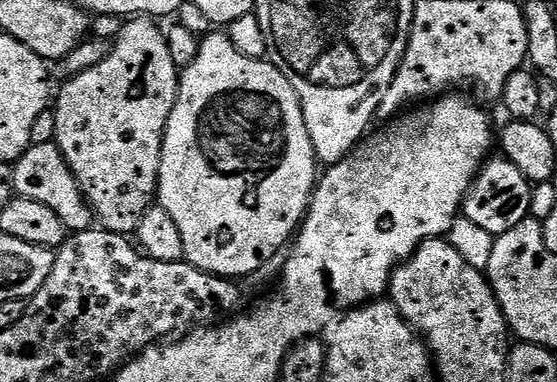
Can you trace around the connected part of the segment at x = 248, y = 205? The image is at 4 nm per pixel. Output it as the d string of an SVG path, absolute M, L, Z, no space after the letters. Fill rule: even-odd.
M212 33L206 36L199 44L197 61L189 67L182 68L179 77L179 96L167 122L161 149L157 203L165 209L165 213L169 213L169 217L173 217L181 233L183 259L193 264L199 271L207 271L210 275L222 275L223 278L232 281L242 280L242 275L251 275L254 271L261 270L283 246L284 250L292 242L293 236L298 232L317 182L315 167L317 168L315 150L293 85L289 85L285 76L266 58L254 59L245 57L245 53L237 53L233 41L227 34Z

